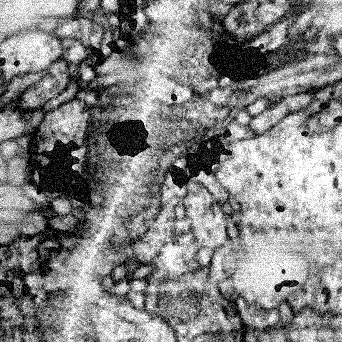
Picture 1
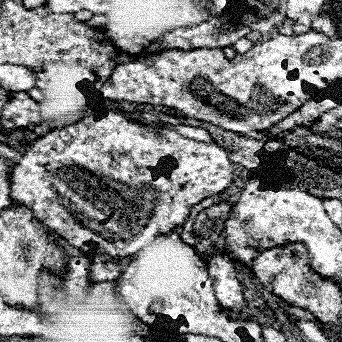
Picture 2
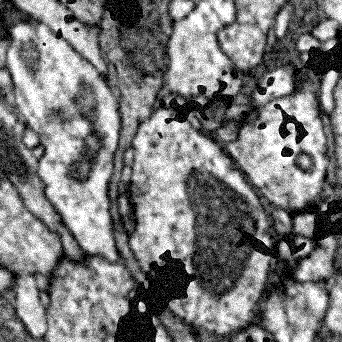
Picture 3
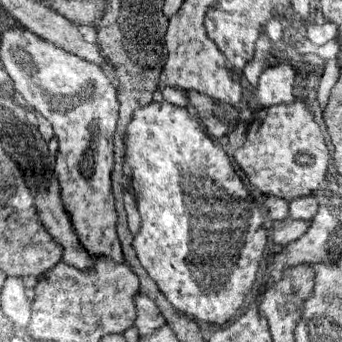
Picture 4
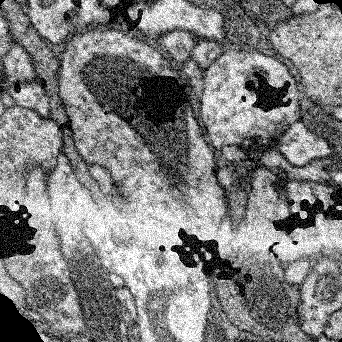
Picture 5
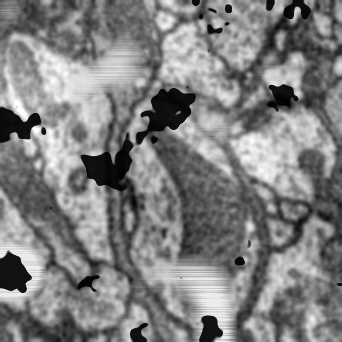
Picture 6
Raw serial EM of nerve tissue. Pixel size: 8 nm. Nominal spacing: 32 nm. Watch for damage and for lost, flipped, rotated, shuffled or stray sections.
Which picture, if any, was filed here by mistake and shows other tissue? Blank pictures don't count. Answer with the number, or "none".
1

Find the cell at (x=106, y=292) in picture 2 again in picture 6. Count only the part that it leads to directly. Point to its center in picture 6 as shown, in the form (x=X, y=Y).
(x=292, y=211)

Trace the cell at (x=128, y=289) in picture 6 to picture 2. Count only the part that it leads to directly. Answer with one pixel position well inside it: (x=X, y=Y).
(x=70, y=60)

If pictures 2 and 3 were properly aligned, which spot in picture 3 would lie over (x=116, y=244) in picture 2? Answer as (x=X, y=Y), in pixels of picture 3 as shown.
(x=257, y=217)

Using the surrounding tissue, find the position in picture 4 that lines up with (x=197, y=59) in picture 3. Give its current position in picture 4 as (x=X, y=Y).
(x=191, y=51)

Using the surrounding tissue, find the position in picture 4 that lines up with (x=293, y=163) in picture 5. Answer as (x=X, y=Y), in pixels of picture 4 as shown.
(x=259, y=79)

